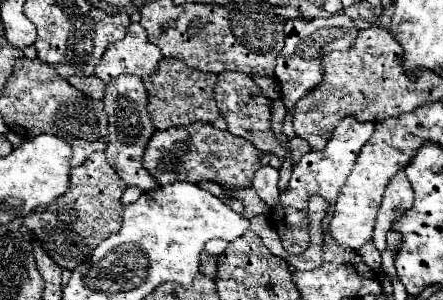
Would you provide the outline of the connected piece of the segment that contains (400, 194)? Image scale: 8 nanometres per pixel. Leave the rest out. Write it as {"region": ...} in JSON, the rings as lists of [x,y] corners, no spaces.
{"region":[[[401,169],[389,183],[379,215],[377,215],[377,223],[373,229],[373,243],[379,251],[385,251],[385,235],[391,229],[391,225],[413,207],[413,189],[411,183],[405,175],[405,171]]]}

